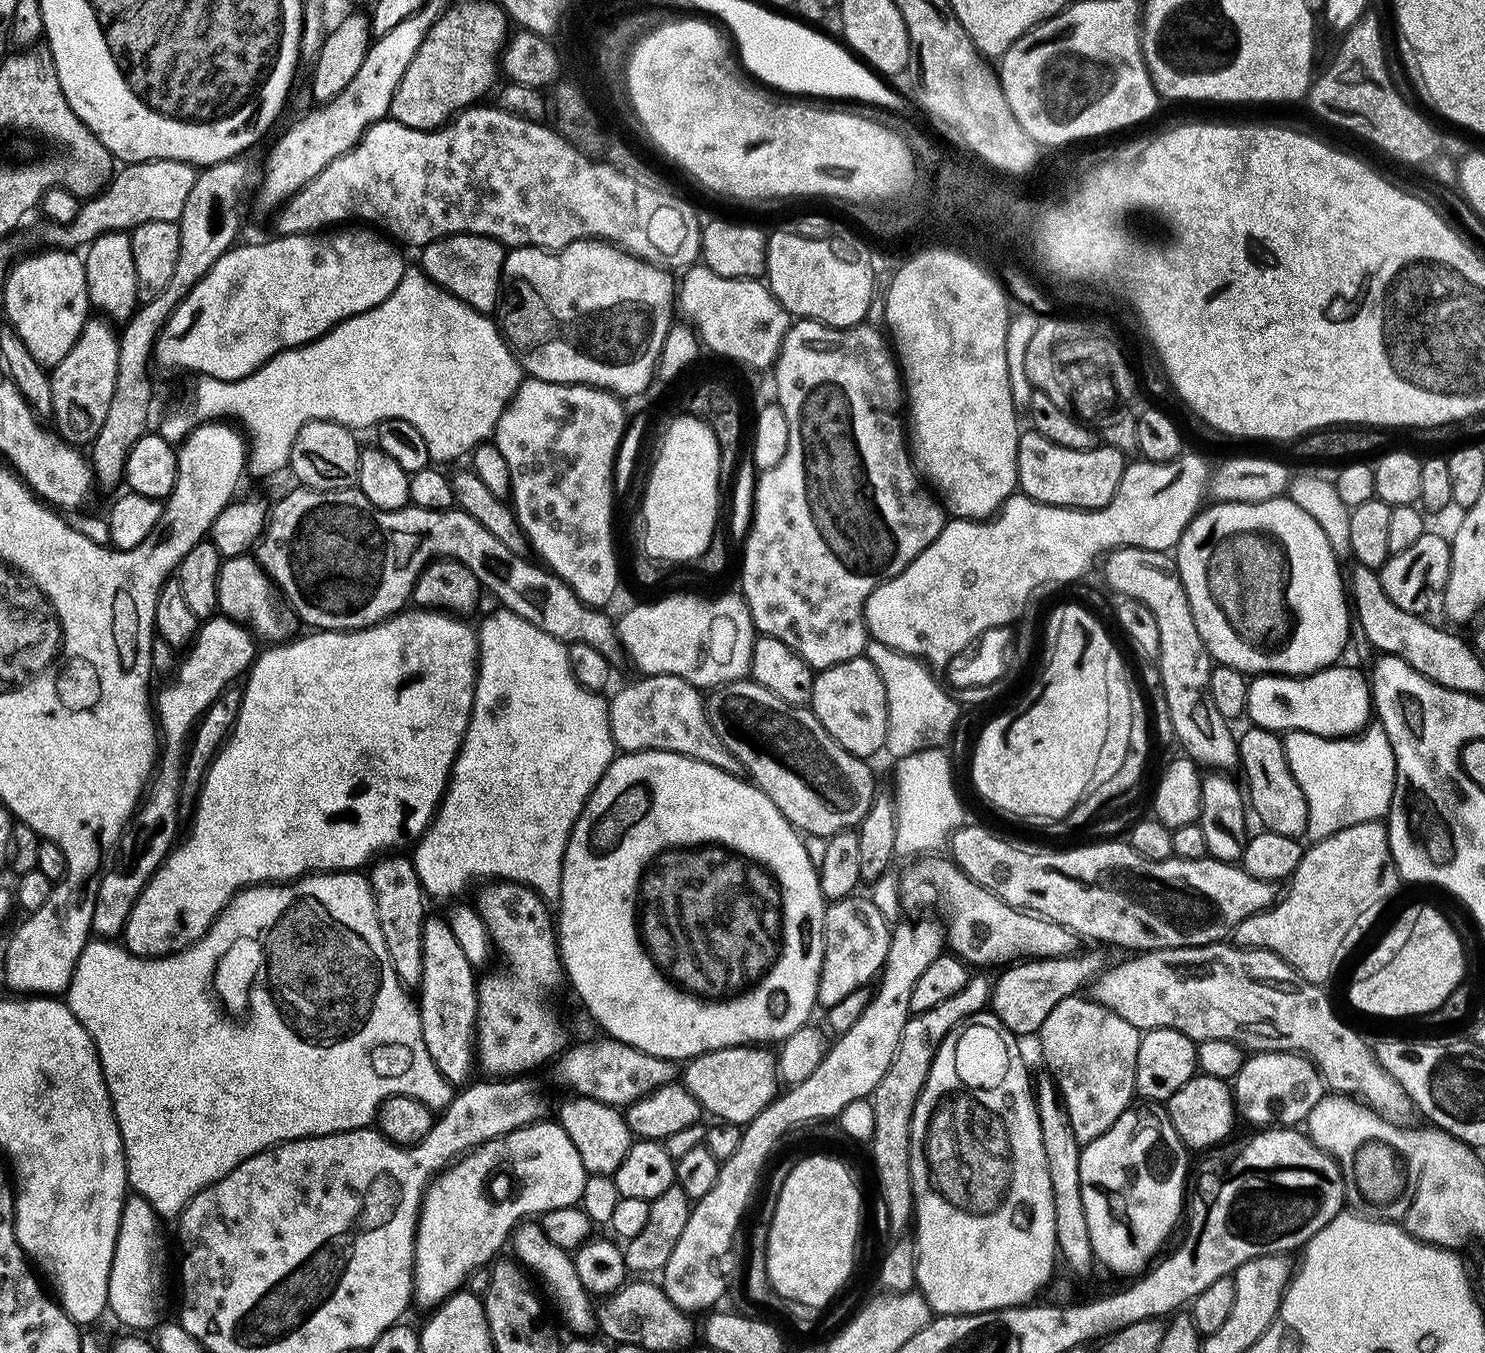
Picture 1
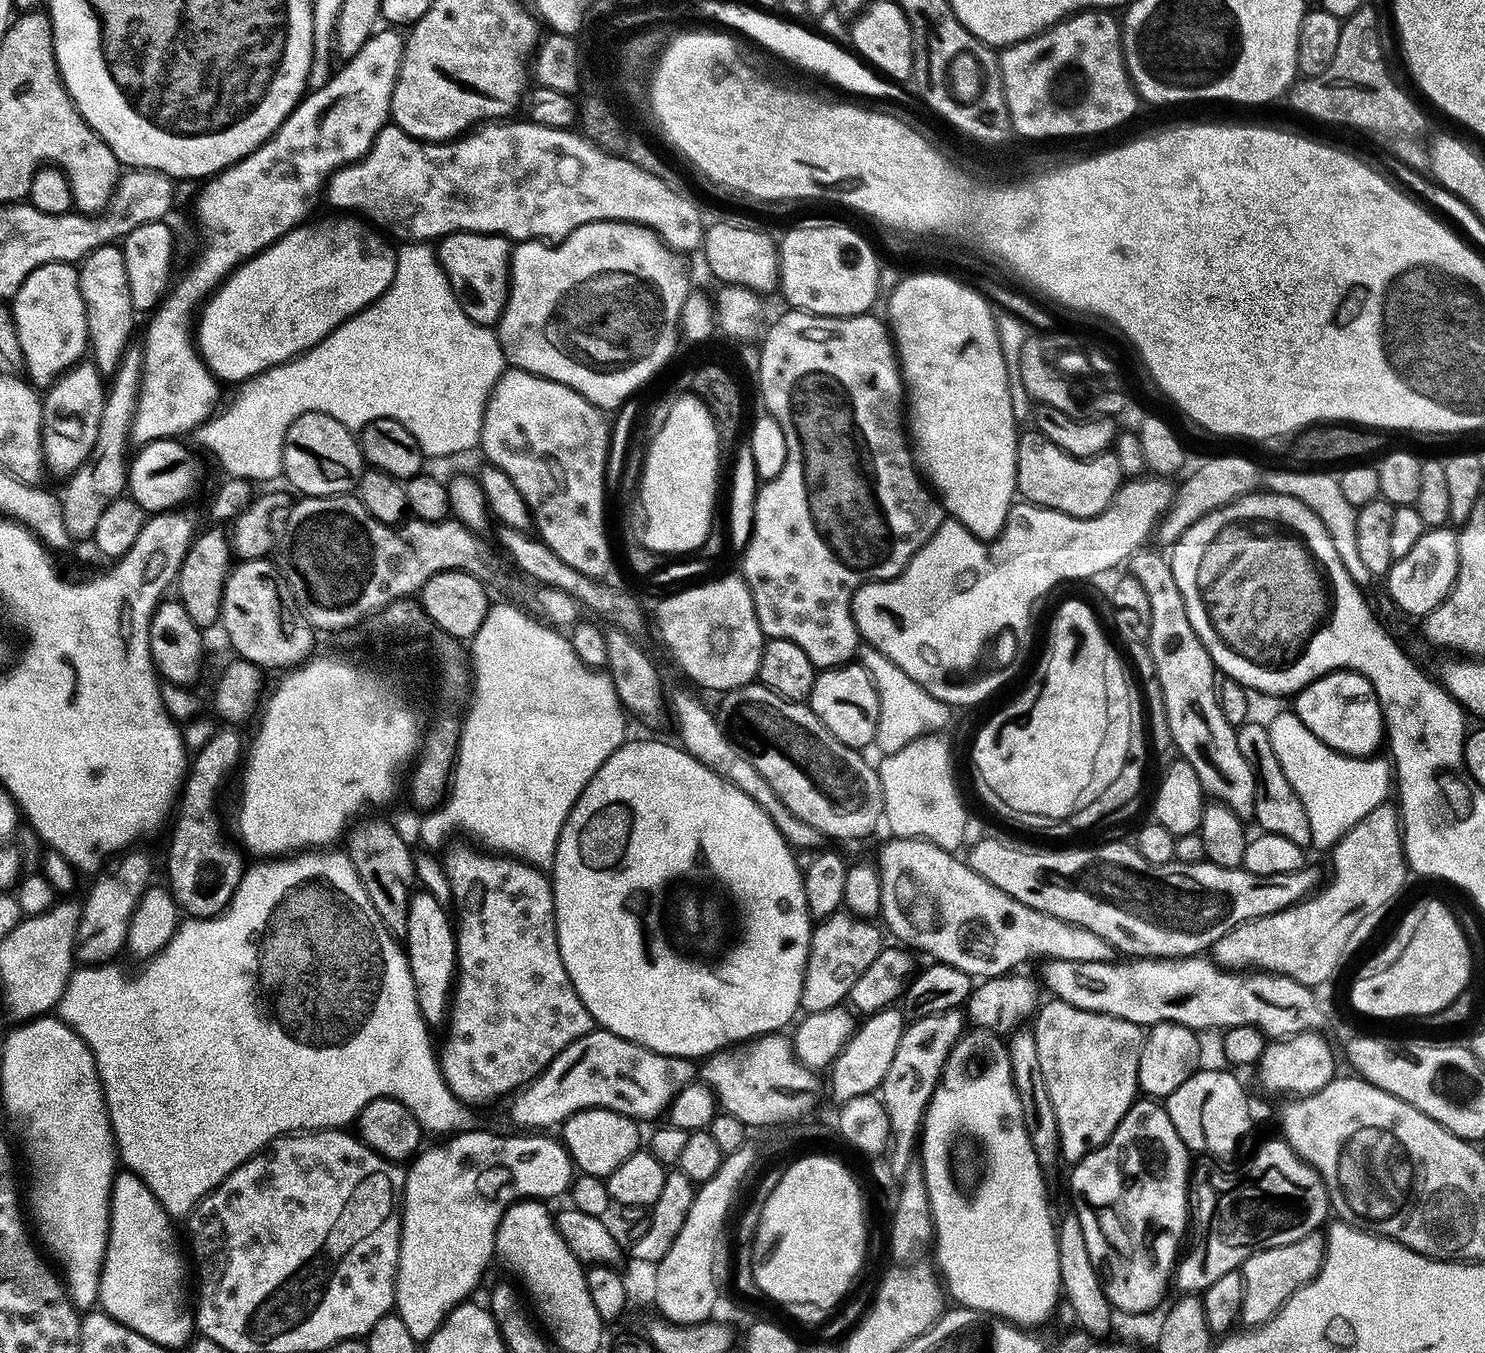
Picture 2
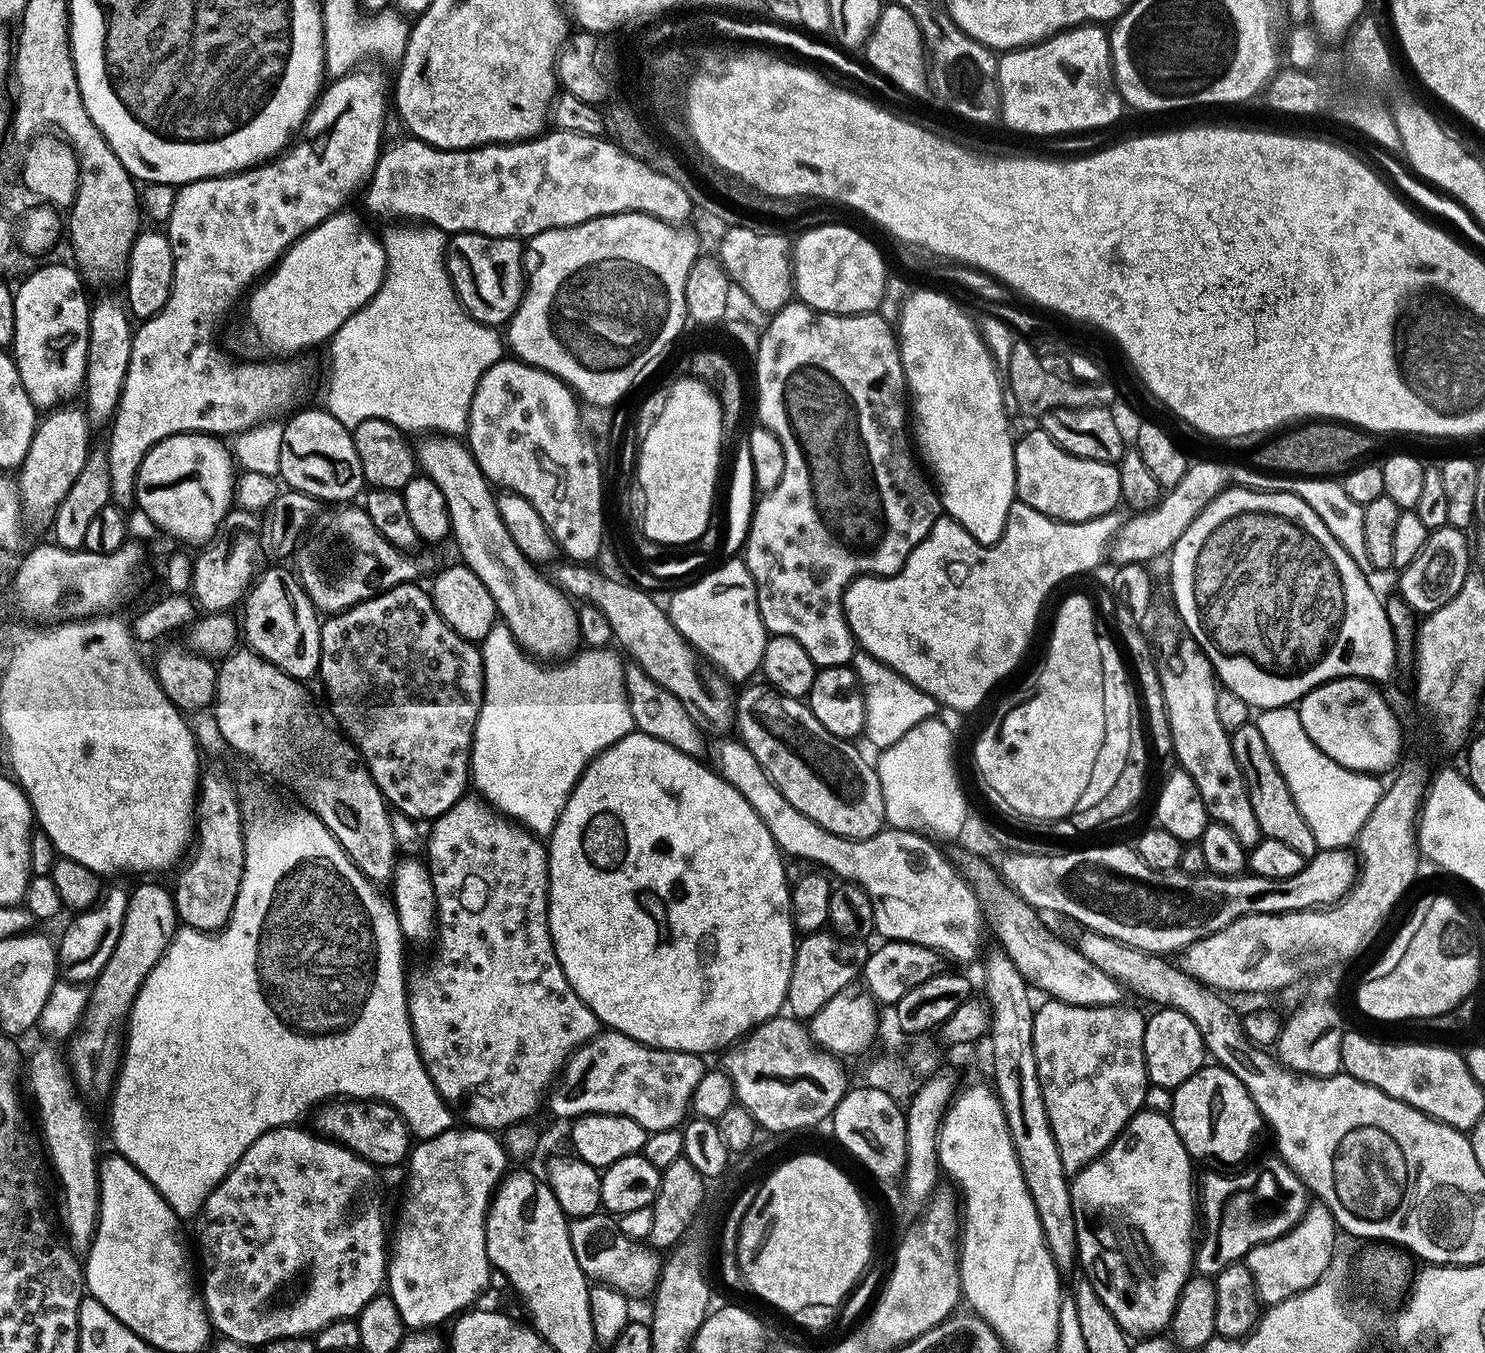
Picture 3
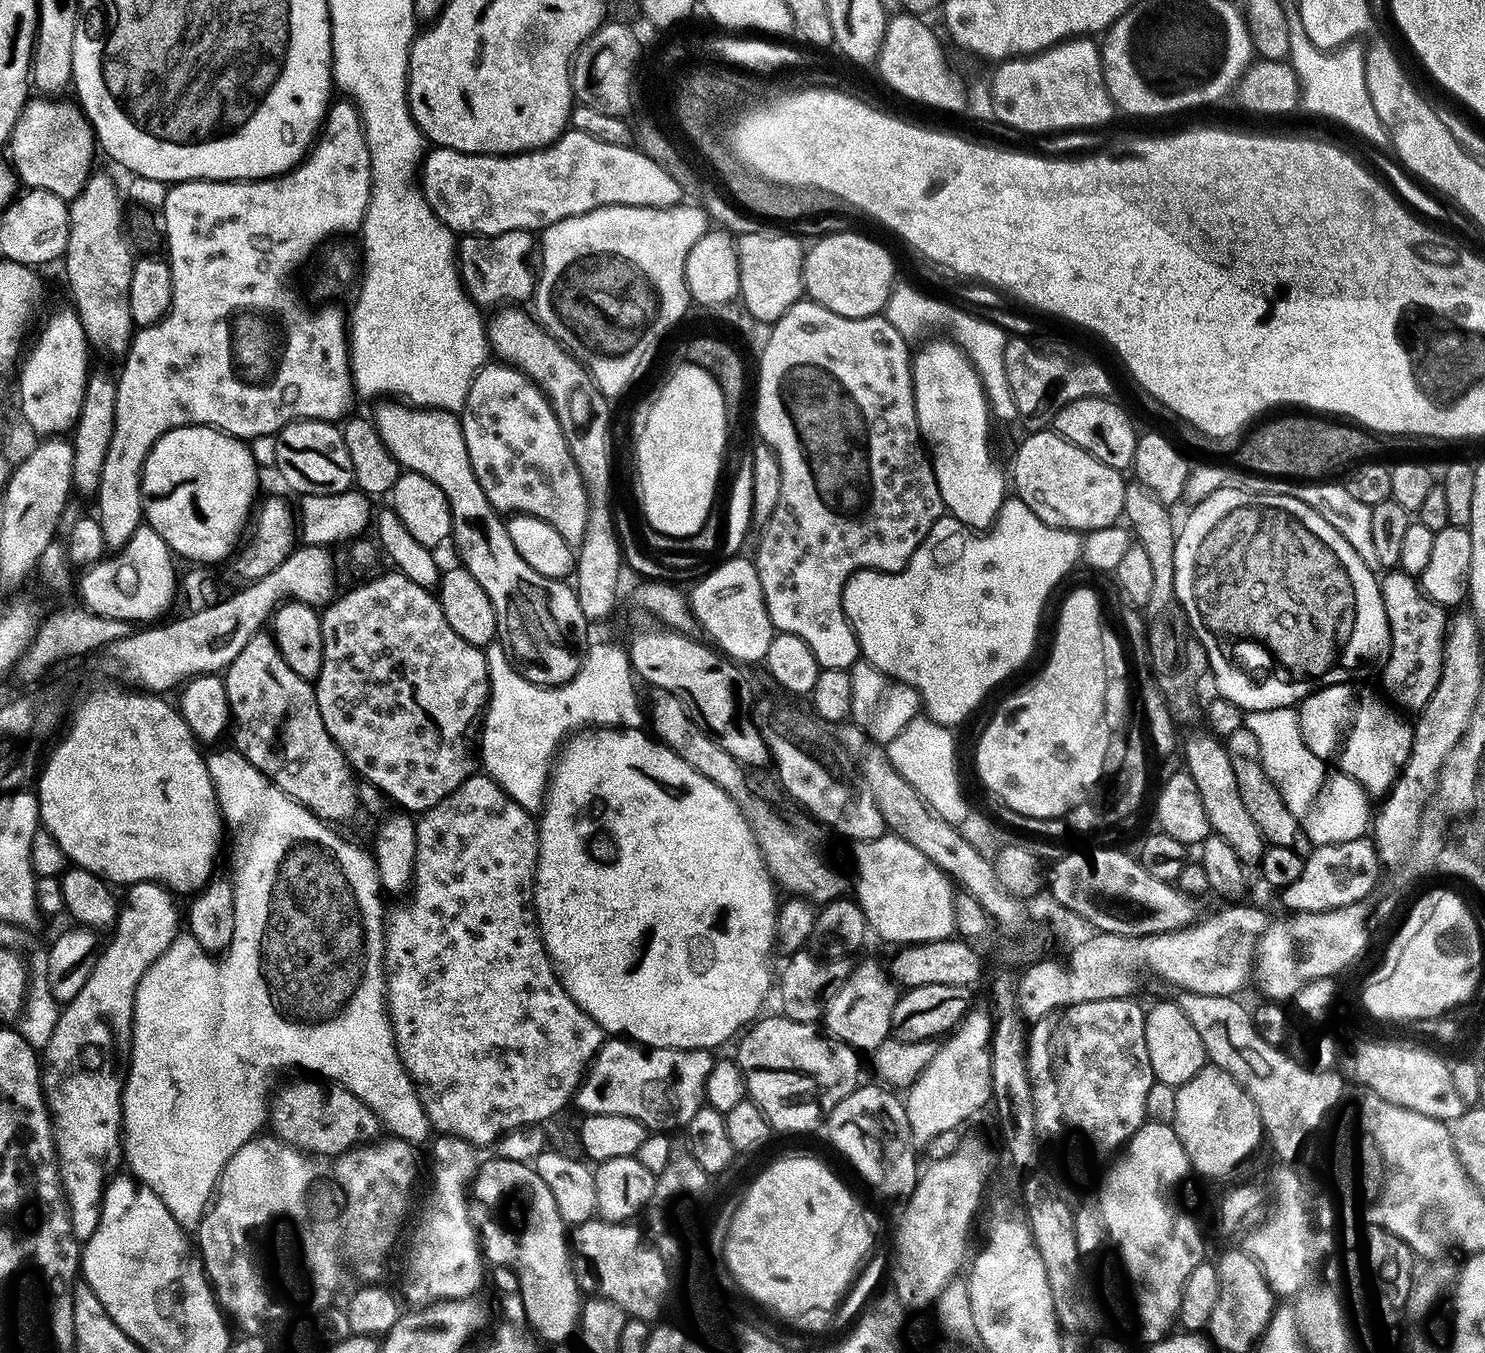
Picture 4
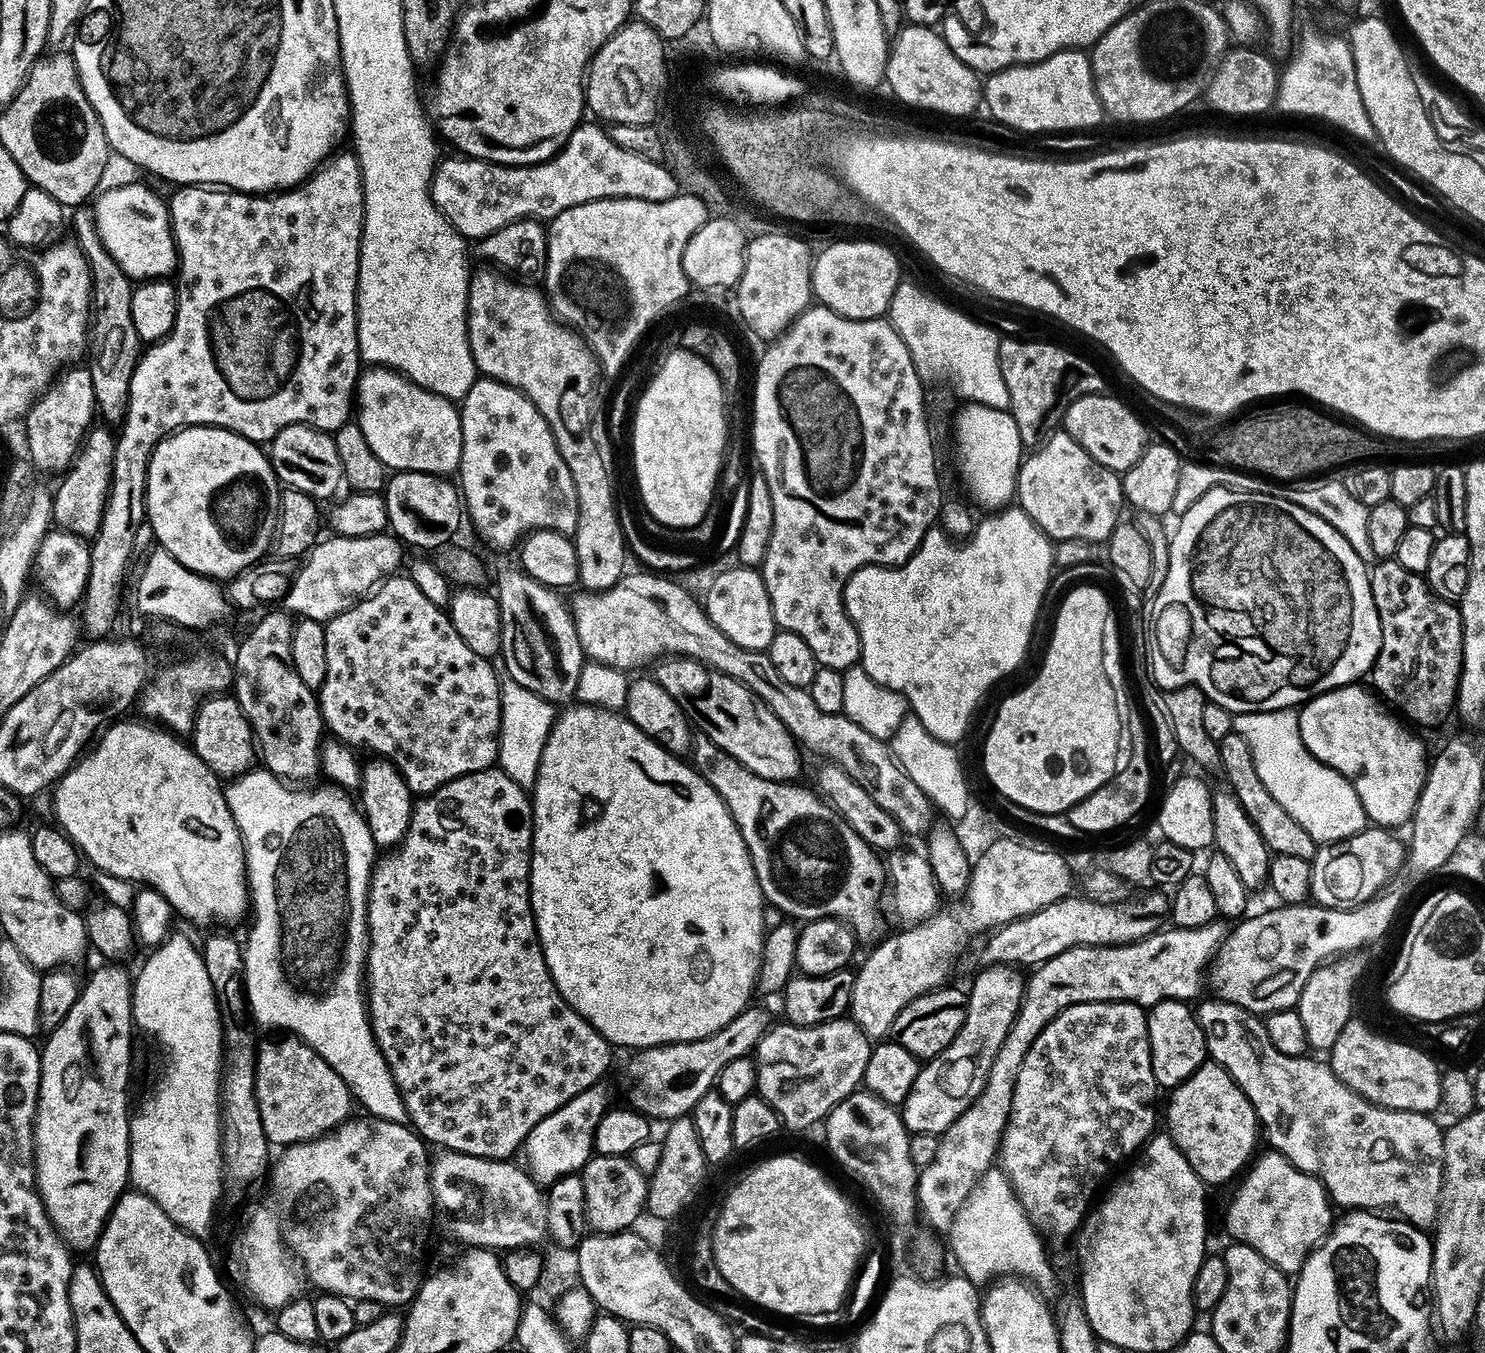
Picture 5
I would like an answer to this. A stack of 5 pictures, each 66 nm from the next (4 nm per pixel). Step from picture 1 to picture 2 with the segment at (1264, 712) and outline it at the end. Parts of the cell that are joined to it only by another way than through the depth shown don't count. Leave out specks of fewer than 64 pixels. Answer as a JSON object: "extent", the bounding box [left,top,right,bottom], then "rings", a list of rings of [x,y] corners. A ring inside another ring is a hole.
{"extent":[1294,672,1386,758],"rings":[[[1332,672],[1323,676],[1318,682],[1314,682],[1309,688],[1295,697],[1294,711],[1300,721],[1326,746],[1333,748],[1335,752],[1341,752],[1343,756],[1359,756],[1361,758],[1372,758],[1386,740],[1386,729],[1384,726],[1384,706],[1381,704],[1374,686],[1362,674],[1357,672]]]}

